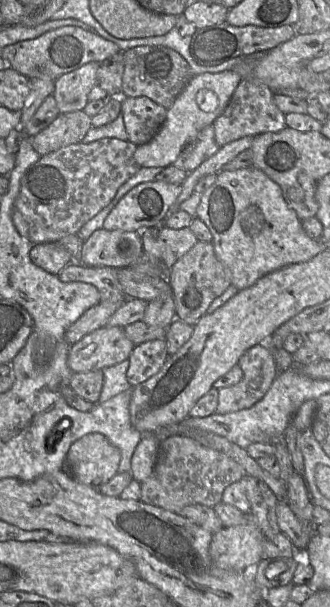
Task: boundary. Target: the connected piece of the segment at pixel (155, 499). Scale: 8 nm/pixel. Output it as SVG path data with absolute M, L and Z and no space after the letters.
M171 435L161 441L153 472L141 482L140 500L177 514L193 504L214 508L222 501L226 487L245 475L242 466L224 453L206 447L190 437Z

